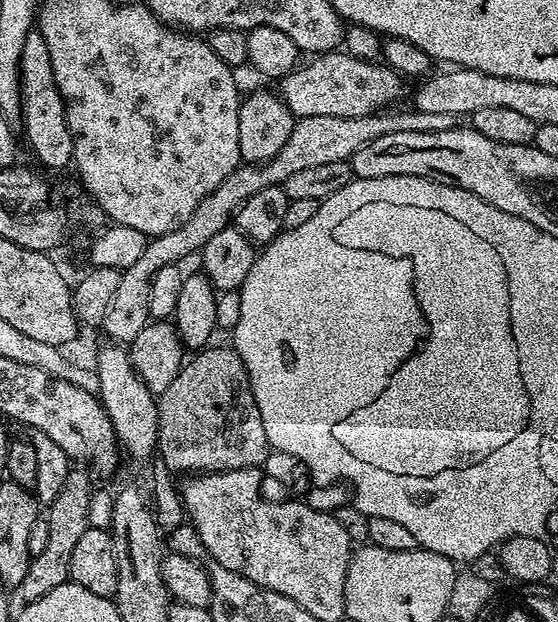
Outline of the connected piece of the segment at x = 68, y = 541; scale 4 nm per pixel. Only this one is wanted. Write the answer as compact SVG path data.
M80 467L69 468L66 483L62 487L62 491L58 491L58 499L54 499L52 504L47 506L46 520L49 530L46 547L29 560L26 579L22 579L18 590L19 596L24 596L25 602L42 599L46 595L50 595L50 591L54 591L54 587L69 584L70 559L74 546L78 544L78 539L82 536L82 531L89 528L88 512L90 511L90 499L94 492L94 484L92 485L91 479L83 471L85 472Z

